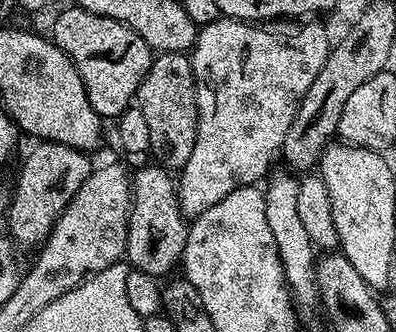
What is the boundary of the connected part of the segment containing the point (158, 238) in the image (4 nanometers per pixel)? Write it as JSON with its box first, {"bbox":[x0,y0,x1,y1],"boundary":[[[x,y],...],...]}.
{"bbox":[124,166,188,277],"boundary":[[[149,166],[140,168],[138,172],[134,171],[132,175],[124,259],[135,271],[143,271],[155,277],[166,277],[173,272],[170,271],[173,267],[177,268],[181,264],[188,223],[178,204],[175,176],[167,168]]]}

